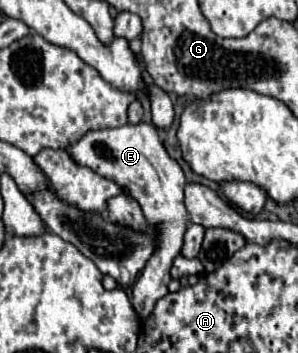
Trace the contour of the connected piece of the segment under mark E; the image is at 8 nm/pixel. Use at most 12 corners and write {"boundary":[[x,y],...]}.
{"boundary":[[144,122],[68,150],[130,190],[158,246],[132,292],[138,316],[168,294],[188,226],[184,172]]}

